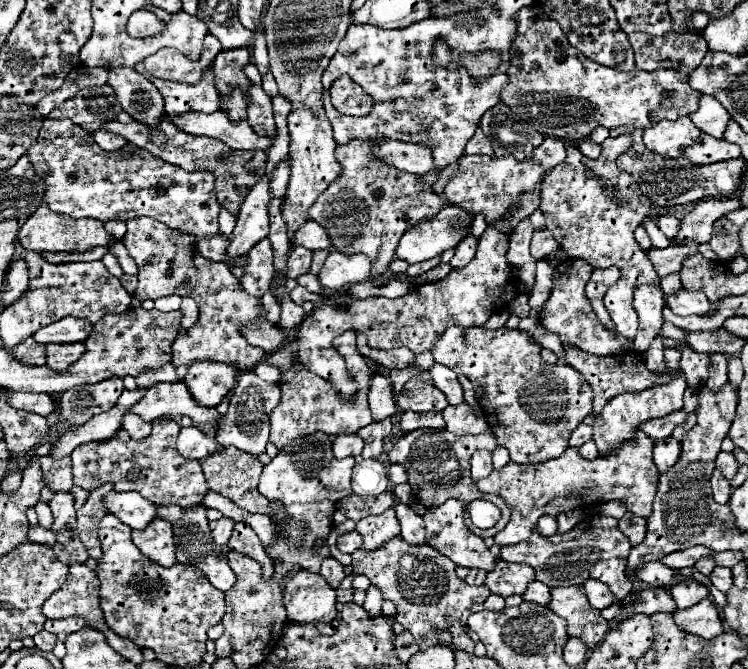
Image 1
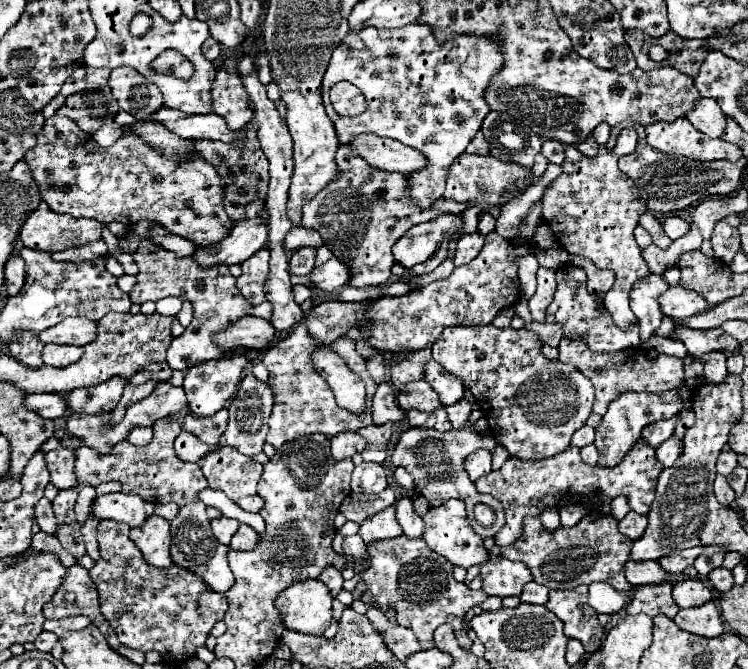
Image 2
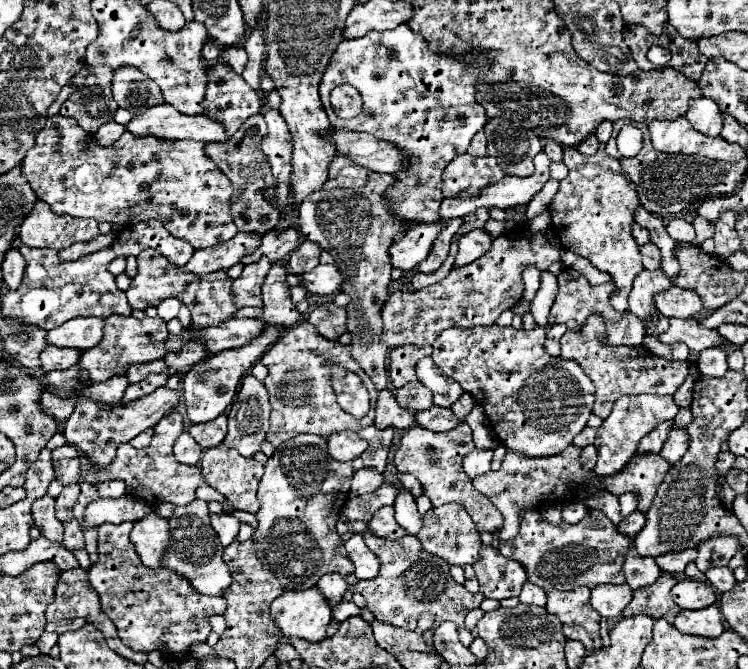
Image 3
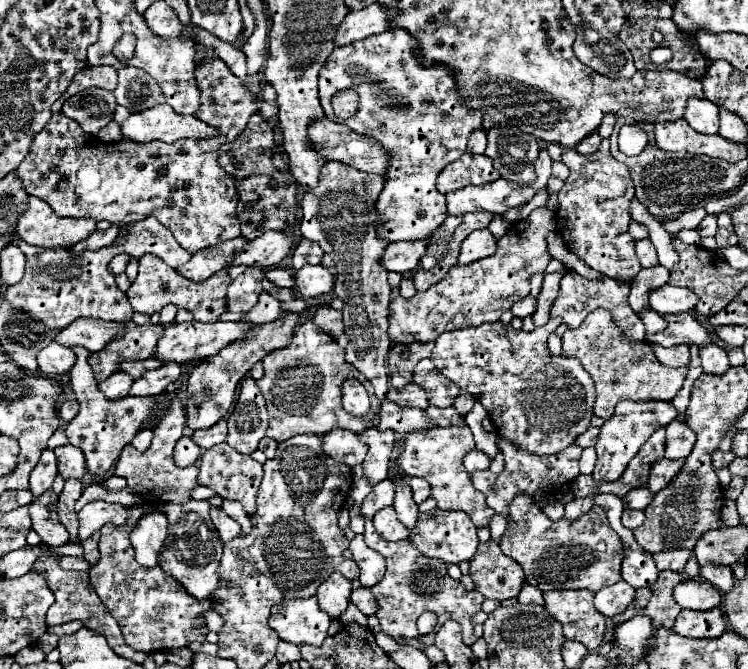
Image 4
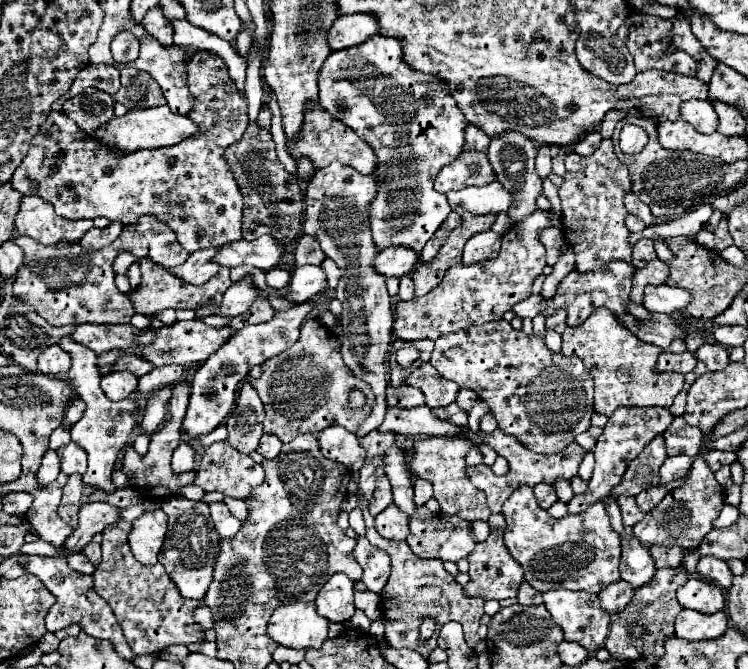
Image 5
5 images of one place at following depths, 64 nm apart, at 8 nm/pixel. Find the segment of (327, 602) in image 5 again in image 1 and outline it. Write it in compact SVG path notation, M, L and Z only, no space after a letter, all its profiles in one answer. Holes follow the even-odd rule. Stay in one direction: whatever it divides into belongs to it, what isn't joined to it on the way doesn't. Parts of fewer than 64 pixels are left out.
M328 558L322 562L322 570L320 570L320 576L330 584L330 588L338 588L340 582L344 580L344 566L334 560L334 558Z

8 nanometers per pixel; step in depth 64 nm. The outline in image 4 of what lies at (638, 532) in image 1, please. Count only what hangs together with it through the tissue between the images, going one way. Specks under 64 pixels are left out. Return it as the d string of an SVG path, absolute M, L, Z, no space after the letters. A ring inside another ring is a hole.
M624 508L624 514L622 514L622 524L624 524L626 528L634 530L634 528L638 528L642 522L644 522L644 512Z

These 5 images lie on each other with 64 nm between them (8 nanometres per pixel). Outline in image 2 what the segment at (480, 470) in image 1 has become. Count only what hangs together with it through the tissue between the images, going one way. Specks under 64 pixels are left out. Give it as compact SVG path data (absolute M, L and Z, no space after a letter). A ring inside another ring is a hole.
M480 448L476 452L472 452L468 458L466 458L466 472L470 476L470 480L478 480L480 476L486 476L492 468L490 468L490 462L492 462L492 452L486 450L486 448Z

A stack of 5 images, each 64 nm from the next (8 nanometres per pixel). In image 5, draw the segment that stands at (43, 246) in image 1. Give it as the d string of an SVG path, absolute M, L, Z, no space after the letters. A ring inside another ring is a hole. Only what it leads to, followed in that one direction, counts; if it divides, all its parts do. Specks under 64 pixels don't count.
M22 196L20 212L16 214L16 232L48 246L62 240L78 242L92 226L92 220L66 220L58 216L52 204L40 196Z

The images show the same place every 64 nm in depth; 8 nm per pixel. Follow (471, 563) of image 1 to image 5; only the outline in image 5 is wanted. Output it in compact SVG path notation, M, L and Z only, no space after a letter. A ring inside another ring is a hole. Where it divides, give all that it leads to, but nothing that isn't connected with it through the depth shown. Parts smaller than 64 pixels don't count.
M424 506L416 508L414 516L410 516L410 534L406 542L418 558L438 558L438 560L450 560L450 562L458 562L460 558L466 558L476 546L468 520L462 520L460 516L430 512Z

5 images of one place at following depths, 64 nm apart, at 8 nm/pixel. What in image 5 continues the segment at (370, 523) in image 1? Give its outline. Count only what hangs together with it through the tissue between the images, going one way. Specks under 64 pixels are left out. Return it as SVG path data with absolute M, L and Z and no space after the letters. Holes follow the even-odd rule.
M390 504L384 512L376 516L376 530L388 540L406 540L408 536L408 516Z

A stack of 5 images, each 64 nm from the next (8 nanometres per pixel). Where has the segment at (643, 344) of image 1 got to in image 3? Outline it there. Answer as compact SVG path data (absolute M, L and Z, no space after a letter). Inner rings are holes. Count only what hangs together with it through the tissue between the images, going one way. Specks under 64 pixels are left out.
M642 270L636 278L634 278L634 286L632 292L628 296L628 304L630 304L630 312L636 314L640 320L644 320L646 324L654 324L656 322L656 308L654 308L654 294L670 288L672 282L666 276L666 272L650 272L650 270Z

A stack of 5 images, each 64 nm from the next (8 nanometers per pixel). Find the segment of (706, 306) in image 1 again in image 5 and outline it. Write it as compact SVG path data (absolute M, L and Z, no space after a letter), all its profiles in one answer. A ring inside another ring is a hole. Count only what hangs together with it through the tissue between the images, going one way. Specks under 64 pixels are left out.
M646 286L642 306L648 312L664 312L670 314L674 310L684 310L690 302L690 292L676 286Z

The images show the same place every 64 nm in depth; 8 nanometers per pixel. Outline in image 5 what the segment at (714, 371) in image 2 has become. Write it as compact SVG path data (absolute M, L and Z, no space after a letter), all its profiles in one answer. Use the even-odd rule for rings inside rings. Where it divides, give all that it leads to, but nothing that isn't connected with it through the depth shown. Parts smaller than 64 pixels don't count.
M702 344L696 352L694 352L696 360L702 360L708 370L724 370L730 362L726 348L720 348L720 344Z

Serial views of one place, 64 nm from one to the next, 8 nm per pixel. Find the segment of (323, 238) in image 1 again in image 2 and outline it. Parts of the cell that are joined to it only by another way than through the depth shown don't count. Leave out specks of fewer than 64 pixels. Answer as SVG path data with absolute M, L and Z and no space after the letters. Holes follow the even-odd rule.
M292 226L290 232L286 234L286 240L284 240L286 252L292 252L294 248L302 248L302 246L318 248L318 246L322 246L322 238L316 230L306 230L302 226Z

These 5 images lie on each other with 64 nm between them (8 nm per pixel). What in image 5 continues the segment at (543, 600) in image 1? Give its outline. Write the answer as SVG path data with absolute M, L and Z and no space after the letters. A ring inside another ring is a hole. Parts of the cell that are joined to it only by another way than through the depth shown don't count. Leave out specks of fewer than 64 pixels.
M522 582L518 588L518 604L542 604L542 594L534 590L530 584Z

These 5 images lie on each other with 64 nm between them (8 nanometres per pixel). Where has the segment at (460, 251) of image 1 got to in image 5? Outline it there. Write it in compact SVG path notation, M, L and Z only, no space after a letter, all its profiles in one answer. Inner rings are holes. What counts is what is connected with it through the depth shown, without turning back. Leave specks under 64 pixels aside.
M486 230L486 232L472 236L472 240L468 240L464 246L462 262L476 264L476 262L492 260L500 252L500 240L502 240L502 234L496 234L492 230Z

